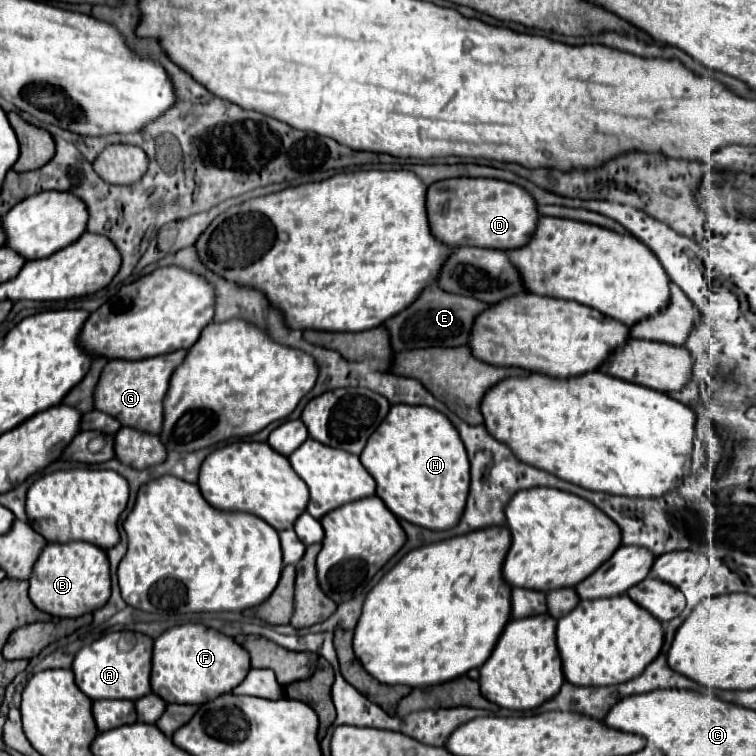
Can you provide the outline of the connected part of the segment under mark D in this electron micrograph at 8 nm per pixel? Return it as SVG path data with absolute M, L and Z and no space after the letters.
M444 179L428 187L428 219L432 233L446 245L518 249L530 243L538 227L538 203L516 183L500 179Z

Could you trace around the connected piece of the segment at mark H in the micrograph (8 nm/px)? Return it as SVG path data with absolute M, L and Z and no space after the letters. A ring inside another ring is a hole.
M392 405L378 431L370 435L360 461L376 481L376 495L400 519L442 531L452 529L466 507L470 465L454 425L424 405Z

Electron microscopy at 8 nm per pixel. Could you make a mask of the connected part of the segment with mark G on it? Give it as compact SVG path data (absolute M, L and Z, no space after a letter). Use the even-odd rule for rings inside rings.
M180 349L168 355L148 357L140 361L112 359L102 371L102 377L96 387L96 409L116 417L122 425L134 427L146 433L160 433L164 423L164 397L168 393L170 377L182 365L188 351Z

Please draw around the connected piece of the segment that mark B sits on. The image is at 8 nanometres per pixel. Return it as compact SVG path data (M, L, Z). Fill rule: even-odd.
M84 541L48 543L38 555L28 583L32 603L44 613L56 617L80 617L90 613L102 607L110 597L110 569L106 551Z

